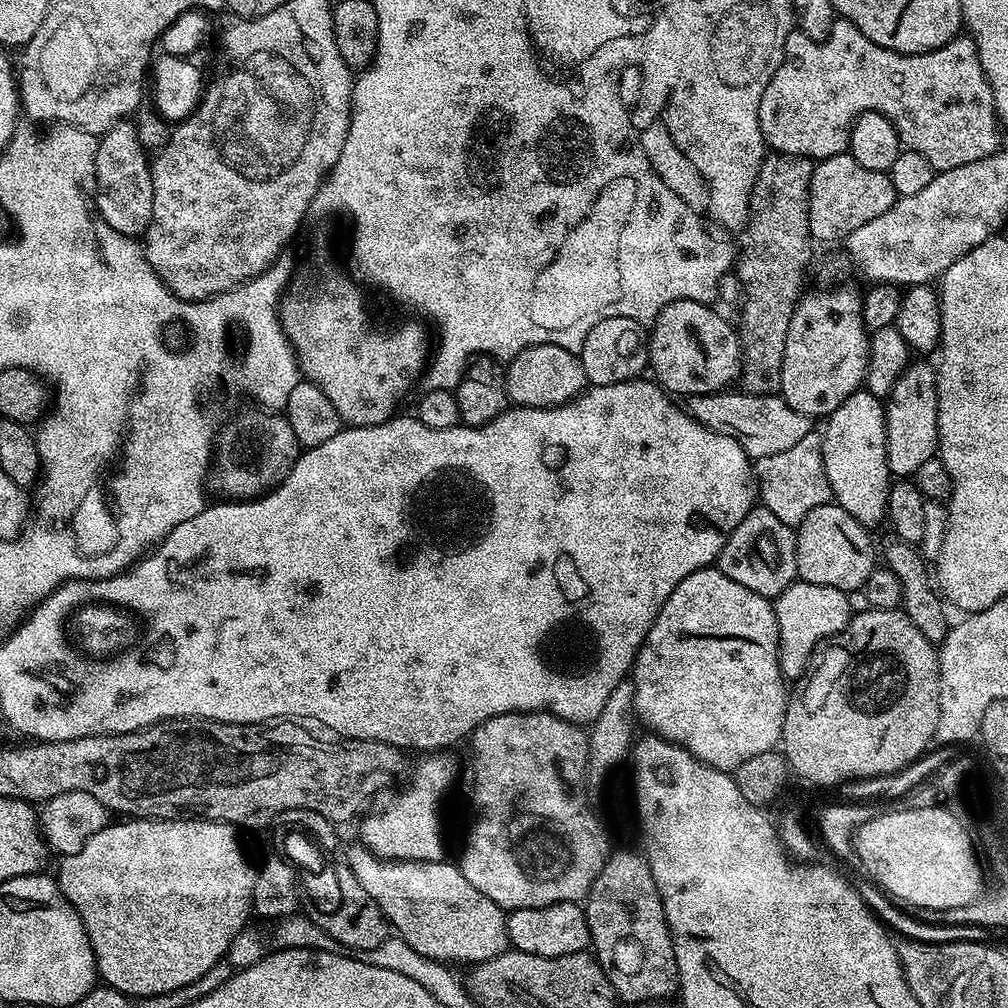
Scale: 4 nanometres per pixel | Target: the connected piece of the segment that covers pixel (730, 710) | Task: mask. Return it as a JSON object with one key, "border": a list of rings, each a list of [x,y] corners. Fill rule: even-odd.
{"border":[[[709,566],[698,570],[694,574],[690,574],[686,578],[682,578],[682,582],[678,582],[678,586],[674,586],[674,590],[670,594],[670,598],[666,598],[666,602],[662,606],[662,610],[658,614],[658,618],[650,626],[648,631],[648,637],[644,639],[644,643],[640,645],[636,653],[636,663],[630,672],[630,679],[632,684],[636,687],[634,690],[634,702],[636,707],[634,709],[635,715],[644,724],[649,724],[651,731],[657,736],[663,736],[666,740],[671,740],[672,743],[680,745],[681,748],[689,753],[689,755],[696,757],[697,760],[701,760],[702,763],[708,765],[709,768],[719,768],[721,770],[735,770],[738,765],[746,760],[746,758],[754,758],[755,756],[763,757],[764,752],[768,752],[772,747],[781,743],[784,735],[784,719],[786,718],[786,710],[788,709],[788,701],[790,699],[790,692],[787,692],[786,681],[784,675],[780,672],[780,635],[778,634],[778,622],[776,621],[776,610],[773,601],[767,596],[762,594],[754,594],[754,590],[746,590],[746,586],[741,586],[740,583],[734,582],[734,578],[726,578],[726,574],[722,574],[719,567]]]}

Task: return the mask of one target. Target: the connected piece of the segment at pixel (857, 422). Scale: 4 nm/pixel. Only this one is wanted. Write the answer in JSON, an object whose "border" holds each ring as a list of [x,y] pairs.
{"border":[[[857,390],[849,394],[846,402],[838,406],[831,416],[827,417],[825,428],[822,428],[822,447],[824,450],[824,465],[826,478],[832,487],[835,503],[841,504],[847,512],[854,514],[858,522],[869,530],[886,520],[888,511],[888,490],[890,487],[890,473],[886,458],[886,422],[884,421],[884,404],[881,397],[867,390]]]}

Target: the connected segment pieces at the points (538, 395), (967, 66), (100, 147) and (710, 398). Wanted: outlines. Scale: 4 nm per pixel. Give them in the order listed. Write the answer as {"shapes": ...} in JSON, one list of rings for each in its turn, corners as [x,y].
{"shapes":[[[[553,344],[530,346],[507,361],[504,385],[509,401],[522,408],[557,408],[585,391],[583,366],[577,353]]],[[[840,18],[837,19],[836,24],[832,27],[832,33],[824,40],[811,40],[804,32],[793,30],[786,38],[784,58],[782,66],[778,66],[774,78],[770,78],[770,86],[766,86],[758,106],[758,118],[760,119],[760,129],[764,135],[764,142],[773,153],[786,156],[806,156],[813,162],[819,162],[825,160],[827,156],[836,156],[839,152],[848,152],[848,139],[852,133],[852,124],[864,112],[880,112],[883,114],[894,126],[896,133],[899,134],[901,145],[907,151],[922,154],[922,158],[926,158],[930,162],[933,173],[954,170],[958,166],[966,166],[970,162],[981,160],[1001,151],[1000,131],[1002,131],[1002,128],[996,115],[992,87],[982,70],[982,62],[978,58],[976,44],[971,36],[967,34],[957,36],[956,39],[946,46],[936,48],[933,52],[907,56],[901,52],[886,50],[882,46],[870,42],[870,38],[866,38],[866,34],[862,34],[862,30],[858,30],[858,26],[854,26],[848,20]]],[[[114,123],[97,139],[95,152],[96,210],[100,219],[123,236],[137,237],[147,231],[153,214],[151,165],[138,140],[133,123]]],[[[743,390],[732,391],[687,397],[686,410],[710,431],[734,437],[738,446],[742,446],[744,453],[753,461],[779,454],[781,450],[790,450],[790,446],[796,445],[807,432],[813,431],[813,417],[798,414],[798,410],[790,407],[779,394],[754,396]]]]}

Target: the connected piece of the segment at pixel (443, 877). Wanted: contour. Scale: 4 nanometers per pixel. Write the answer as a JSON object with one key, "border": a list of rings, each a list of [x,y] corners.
{"border":[[[357,844],[348,852],[347,865],[358,878],[359,884],[378,903],[395,933],[409,942],[412,949],[424,957],[434,958],[441,963],[470,962],[477,964],[500,956],[507,951],[508,927],[505,911],[492,899],[466,881],[465,875],[449,861],[394,861],[374,855],[363,844]]]}

